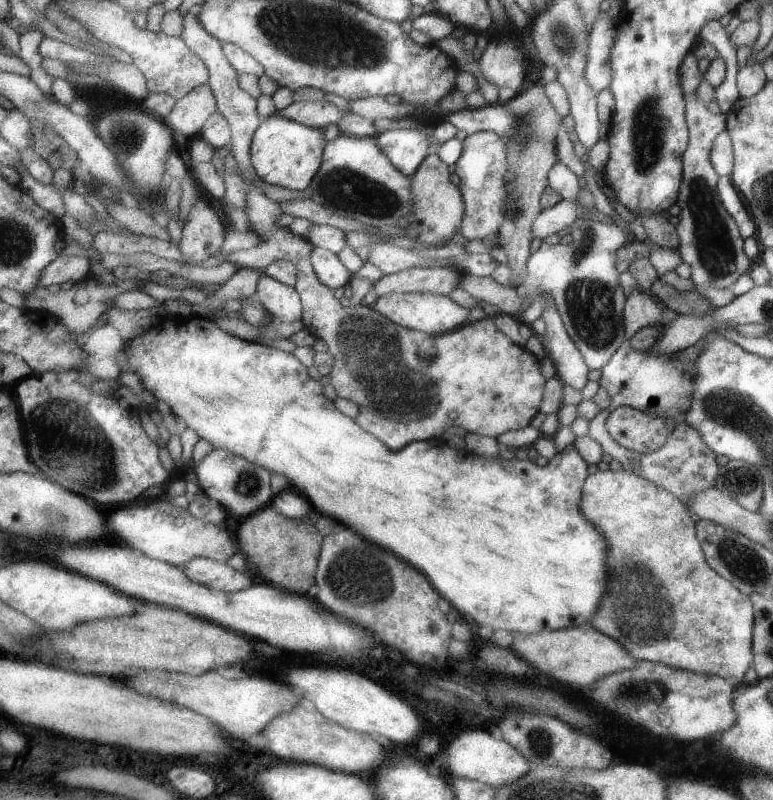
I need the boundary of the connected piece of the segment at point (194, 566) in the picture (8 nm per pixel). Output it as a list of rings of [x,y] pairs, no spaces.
[[[194,557],[183,570],[193,582],[216,590],[240,592],[254,586],[247,574],[211,558]]]

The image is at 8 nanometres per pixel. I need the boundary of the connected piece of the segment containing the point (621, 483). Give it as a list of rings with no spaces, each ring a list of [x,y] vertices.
[[[605,470],[591,474],[582,486],[582,502],[581,510],[591,523],[599,528],[599,531],[606,536],[607,542],[611,542],[611,554],[607,554],[607,564],[621,564],[621,568],[617,568],[613,572],[611,578],[631,578],[635,580],[635,576],[639,576],[639,570],[647,570],[651,574],[651,578],[655,582],[607,582],[607,598],[603,597],[602,604],[599,605],[598,613],[590,620],[591,626],[602,634],[613,638],[615,642],[619,642],[631,655],[638,661],[652,661],[663,664],[675,669],[684,669],[693,673],[716,675],[720,678],[730,680],[734,685],[744,684],[743,676],[747,669],[752,666],[752,629],[753,629],[753,610],[751,610],[751,602],[747,595],[741,594],[735,589],[725,578],[718,576],[705,563],[705,558],[699,542],[695,536],[695,526],[691,516],[689,516],[688,508],[685,507],[679,498],[672,496],[667,490],[655,486],[653,482],[648,482],[645,478],[640,478],[638,475],[631,474],[630,471],[620,470],[612,471]]]

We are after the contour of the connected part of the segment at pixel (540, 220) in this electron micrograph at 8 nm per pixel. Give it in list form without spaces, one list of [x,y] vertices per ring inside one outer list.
[[[564,199],[553,208],[544,209],[533,222],[534,238],[545,240],[561,230],[572,226],[579,219],[579,205],[575,200]]]

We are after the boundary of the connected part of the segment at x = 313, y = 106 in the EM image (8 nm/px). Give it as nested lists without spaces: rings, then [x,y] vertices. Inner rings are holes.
[[[313,100],[313,102],[293,102],[287,108],[275,113],[307,127],[324,129],[331,124],[339,124],[339,120],[345,118],[347,111],[339,110],[335,104],[325,100]]]

